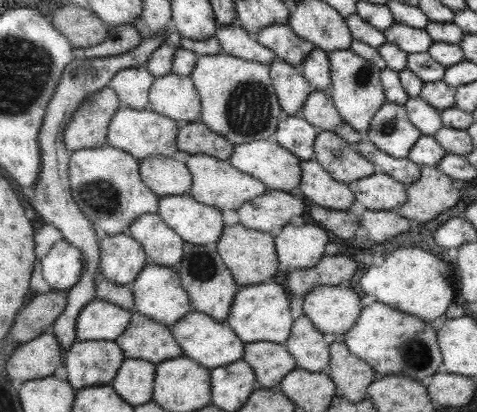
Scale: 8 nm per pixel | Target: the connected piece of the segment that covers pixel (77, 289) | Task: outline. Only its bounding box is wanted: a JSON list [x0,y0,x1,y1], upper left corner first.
[29,32,165,354]

